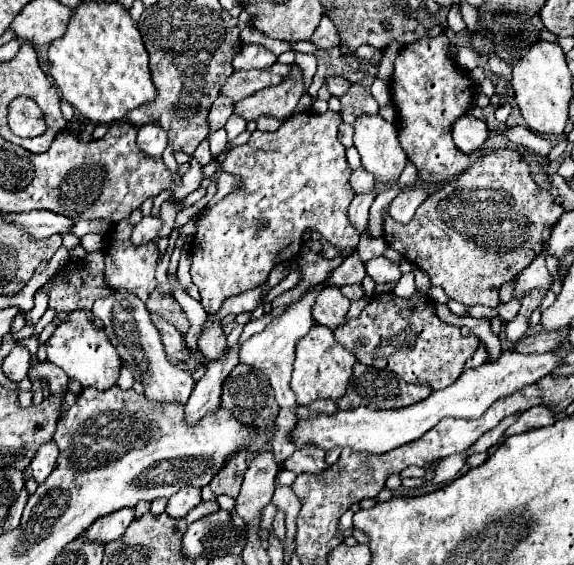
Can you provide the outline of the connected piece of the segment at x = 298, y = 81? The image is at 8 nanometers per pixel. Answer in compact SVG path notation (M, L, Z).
M293 65L295 71L291 71L291 79L283 79L283 83L275 87L267 87L235 105L235 113L241 115L245 121L255 121L259 115L273 115L277 119L287 119L299 99L307 93L307 85L303 81L303 71Z

